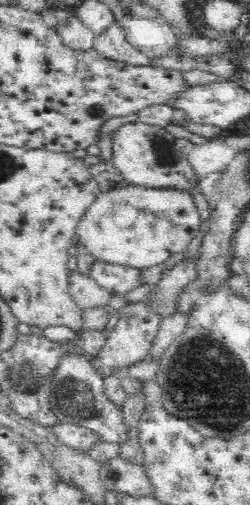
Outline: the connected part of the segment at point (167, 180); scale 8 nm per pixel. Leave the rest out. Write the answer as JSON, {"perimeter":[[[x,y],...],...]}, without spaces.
{"perimeter":[[[139,120],[133,123],[127,121],[118,122],[118,129],[113,136],[113,163],[124,175],[127,184],[143,186],[144,188],[179,190],[179,192],[185,192],[185,194],[192,196],[192,199],[197,199],[197,202],[201,204],[198,189],[200,179],[187,161],[187,154],[195,145],[191,140],[176,138],[165,128],[148,126]]]}

